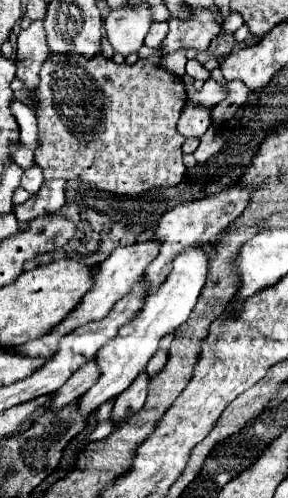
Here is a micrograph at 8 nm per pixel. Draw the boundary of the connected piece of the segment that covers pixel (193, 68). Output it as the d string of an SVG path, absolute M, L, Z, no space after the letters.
M189 59L189 61L187 61L187 73L189 73L193 79L203 79L203 81L207 81L209 75L211 75L197 59Z

